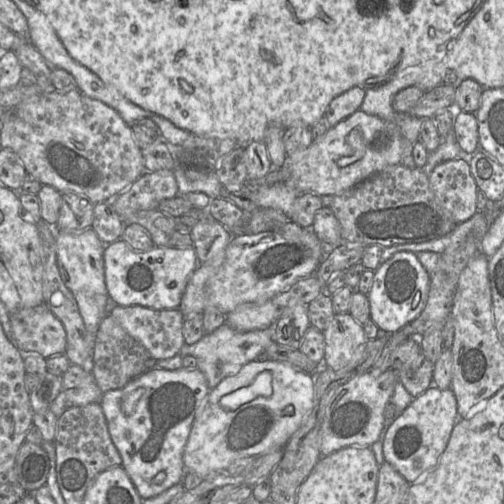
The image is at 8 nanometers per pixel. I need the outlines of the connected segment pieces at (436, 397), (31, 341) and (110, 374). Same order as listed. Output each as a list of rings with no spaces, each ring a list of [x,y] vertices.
[[[432,384],[424,393],[412,399],[386,430],[383,436],[385,461],[410,484],[419,481],[438,464],[457,422],[457,401],[453,391]]]
[[[45,303],[13,311],[9,318],[11,341],[20,352],[38,352],[45,358],[65,352],[65,328]]]
[[[106,315],[100,323],[96,334],[93,352],[92,375],[100,390],[122,388],[128,382],[155,367],[156,360],[145,347],[131,335],[110,315]]]

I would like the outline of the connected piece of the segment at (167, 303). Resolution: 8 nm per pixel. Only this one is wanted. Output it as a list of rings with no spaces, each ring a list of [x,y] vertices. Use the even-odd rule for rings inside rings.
[[[122,239],[105,243],[105,284],[109,297],[117,305],[141,305],[158,310],[179,309],[186,285],[197,266],[194,247],[154,245],[147,251],[136,251]]]

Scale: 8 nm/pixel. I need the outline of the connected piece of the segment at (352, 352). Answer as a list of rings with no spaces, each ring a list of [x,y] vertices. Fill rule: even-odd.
[[[336,313],[322,331],[325,340],[323,365],[333,370],[344,368],[349,362],[358,362],[368,341],[363,324],[349,313]]]

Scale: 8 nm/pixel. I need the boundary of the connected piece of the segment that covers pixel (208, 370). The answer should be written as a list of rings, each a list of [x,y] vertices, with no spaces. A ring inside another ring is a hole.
[[[227,323],[203,337],[192,345],[185,344],[180,350],[180,355],[191,355],[197,360],[197,368],[204,374],[210,389],[216,387],[226,377],[237,373],[244,365],[262,359],[266,347],[274,342],[276,323],[270,326],[251,331],[239,331]]]

